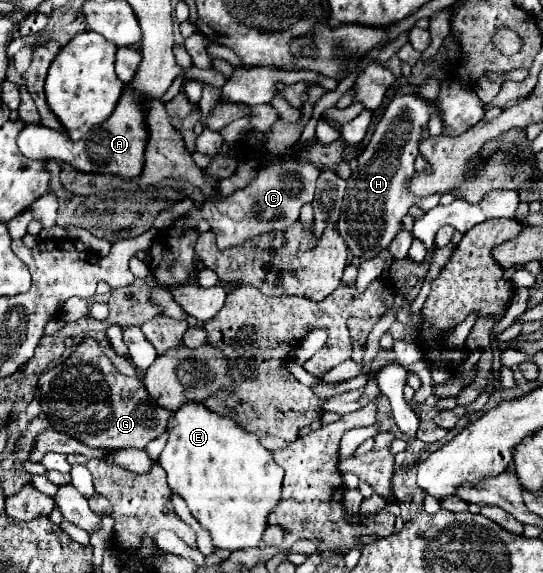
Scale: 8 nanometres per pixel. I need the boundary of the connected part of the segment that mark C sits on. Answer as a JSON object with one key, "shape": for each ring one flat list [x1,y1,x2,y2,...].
{"shape":[[278,159,262,169,258,169,256,177,248,181,246,187,236,189,232,195,222,197,218,189,214,189,216,197,210,197,204,201,200,209,191,209,187,213,189,227,196,227,200,220,208,219,212,225,212,231,218,239,218,249,228,249,232,245,240,245,256,235,268,233,268,231,284,231,288,229,298,217,300,207,304,203,310,203,314,197,314,185,320,171,312,163,300,163,294,159]]}

